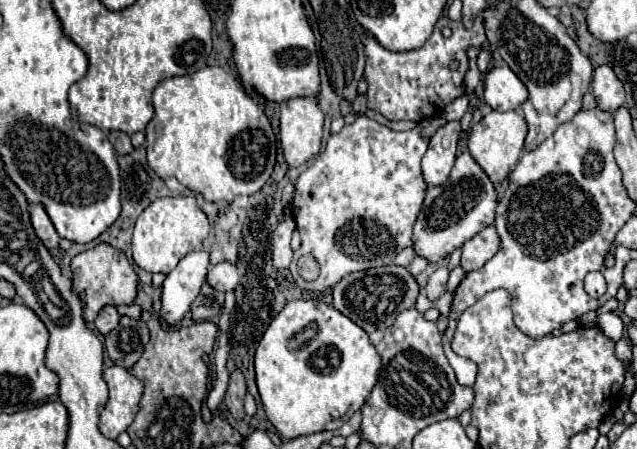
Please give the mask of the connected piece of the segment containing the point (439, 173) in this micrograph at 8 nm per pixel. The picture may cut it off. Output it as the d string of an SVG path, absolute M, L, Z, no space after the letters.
M450 121L444 129L436 131L428 143L428 151L422 159L422 173L428 187L442 185L454 165L456 145L460 135L460 121Z

